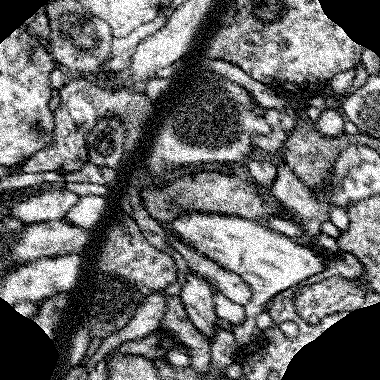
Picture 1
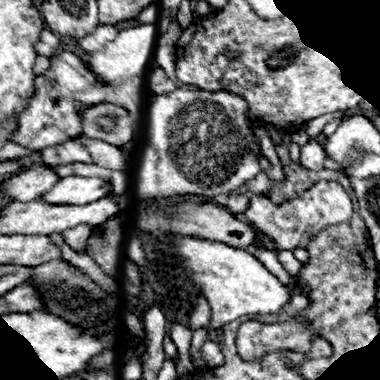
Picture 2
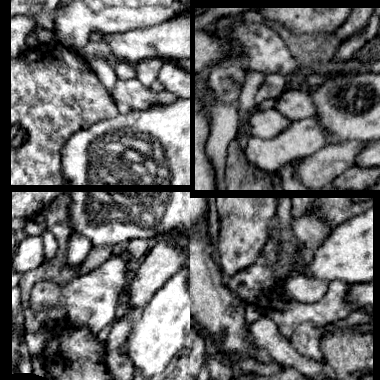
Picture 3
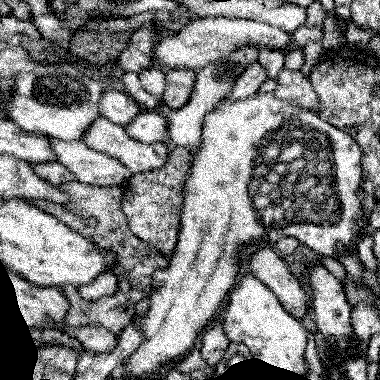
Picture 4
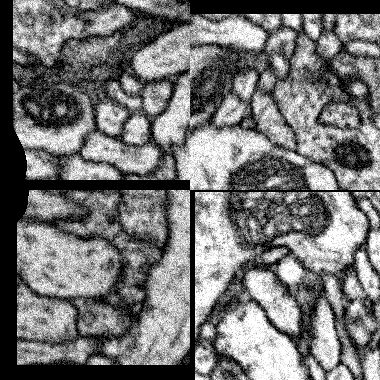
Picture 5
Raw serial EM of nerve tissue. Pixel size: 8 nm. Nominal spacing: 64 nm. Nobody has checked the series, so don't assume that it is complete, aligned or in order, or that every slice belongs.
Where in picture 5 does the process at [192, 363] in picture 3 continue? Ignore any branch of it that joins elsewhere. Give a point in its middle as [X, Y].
[204, 358]

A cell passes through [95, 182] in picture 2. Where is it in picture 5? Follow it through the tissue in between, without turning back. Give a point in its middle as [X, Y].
[137, 130]

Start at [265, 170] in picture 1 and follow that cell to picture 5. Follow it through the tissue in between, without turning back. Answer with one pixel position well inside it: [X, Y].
[274, 255]

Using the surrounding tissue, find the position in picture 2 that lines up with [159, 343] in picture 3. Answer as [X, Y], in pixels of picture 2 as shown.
[264, 297]

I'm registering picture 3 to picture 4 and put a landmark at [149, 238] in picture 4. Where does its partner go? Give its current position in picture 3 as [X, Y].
[245, 251]

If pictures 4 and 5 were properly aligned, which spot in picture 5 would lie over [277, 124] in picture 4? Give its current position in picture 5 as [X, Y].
[249, 162]

